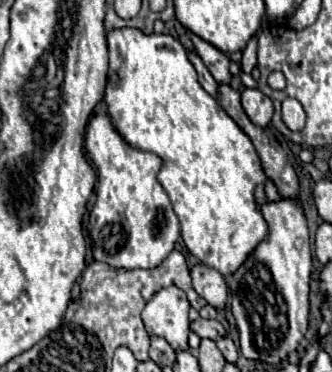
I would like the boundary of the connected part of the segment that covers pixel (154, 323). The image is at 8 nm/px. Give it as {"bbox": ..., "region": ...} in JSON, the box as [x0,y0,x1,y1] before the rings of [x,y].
{"bbox":[142,285,190,349],"region":[[[174,285],[164,287],[154,299],[144,307],[142,321],[146,331],[164,337],[172,349],[188,349],[188,309],[190,303],[186,293]]]}

